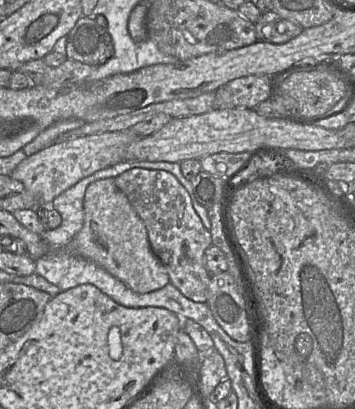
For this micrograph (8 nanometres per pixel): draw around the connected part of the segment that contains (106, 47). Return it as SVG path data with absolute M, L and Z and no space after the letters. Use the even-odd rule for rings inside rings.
M81 16L67 34L66 57L93 67L106 63L113 55L112 38L95 19Z

